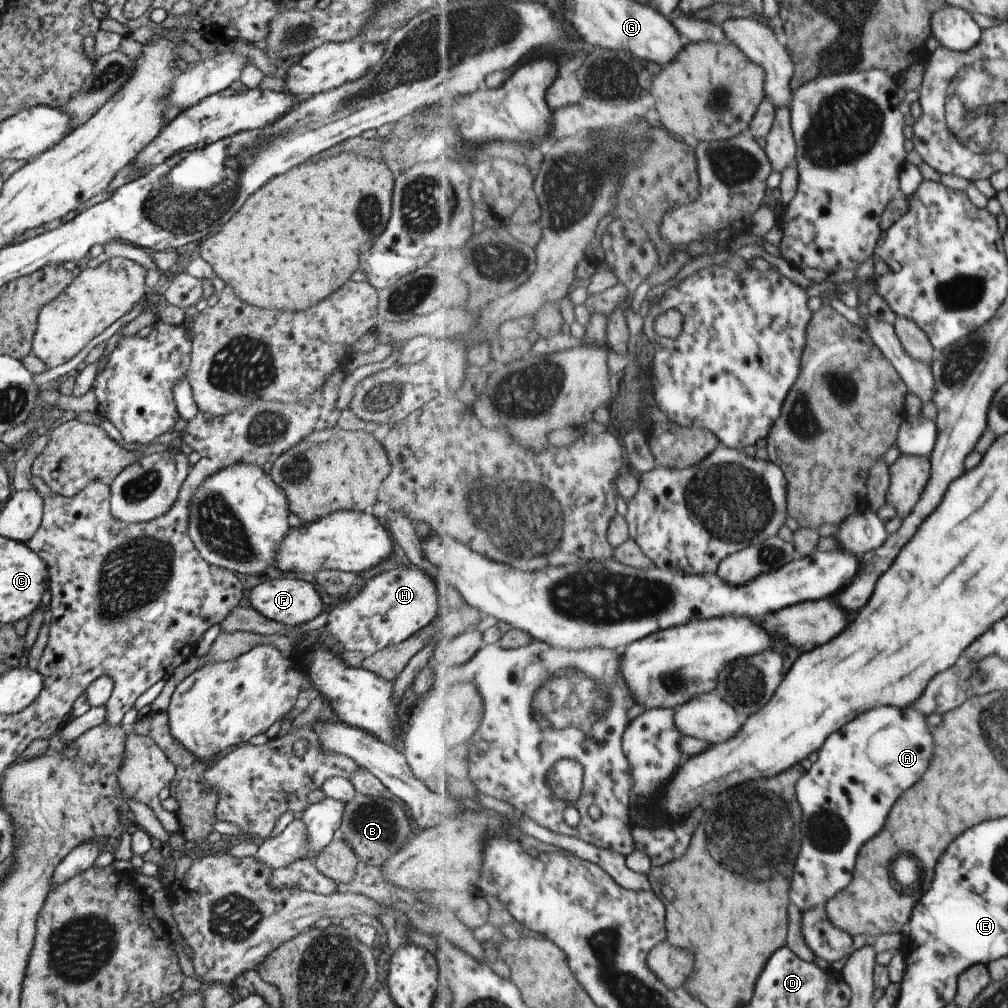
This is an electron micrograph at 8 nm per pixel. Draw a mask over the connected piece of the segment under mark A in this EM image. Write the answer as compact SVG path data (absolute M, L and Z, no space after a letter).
M876 708L848 724L842 732L836 732L820 752L818 762L800 780L797 792L799 803L804 808L804 848L796 868L792 900L798 904L802 914L827 906L855 880L863 848L887 827L898 798L928 772L936 748L932 728L936 730L936 726L930 726L926 716L914 708Z

